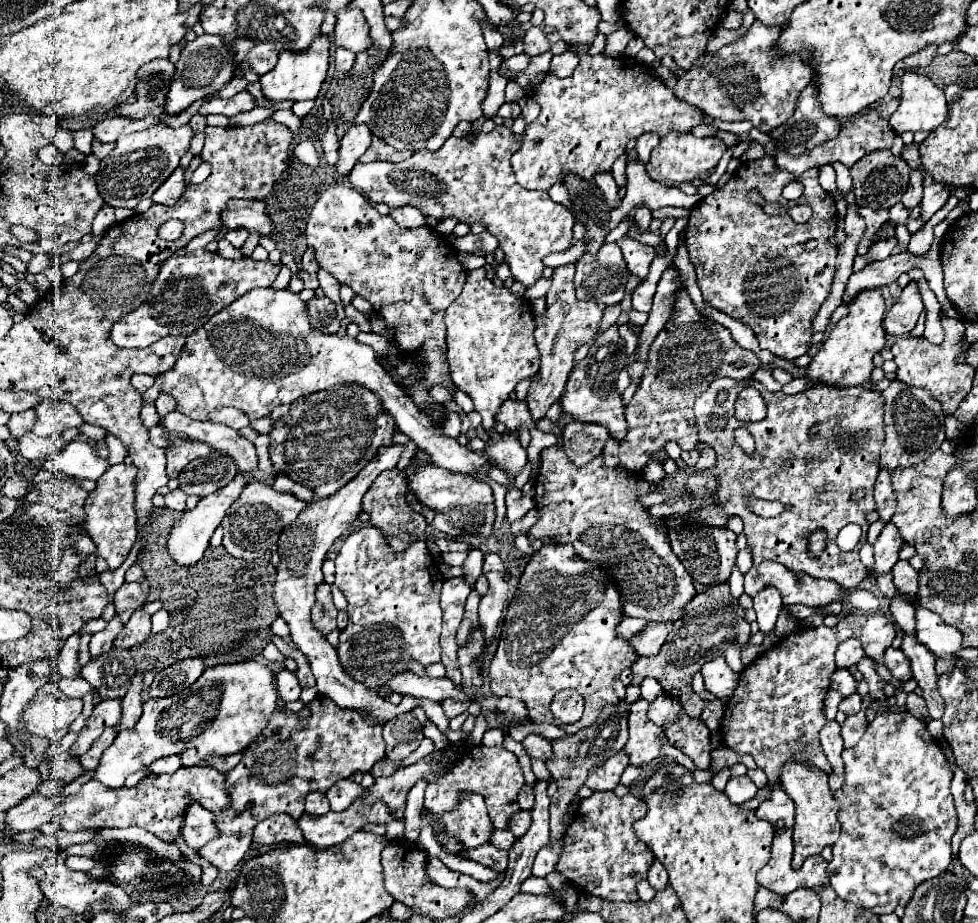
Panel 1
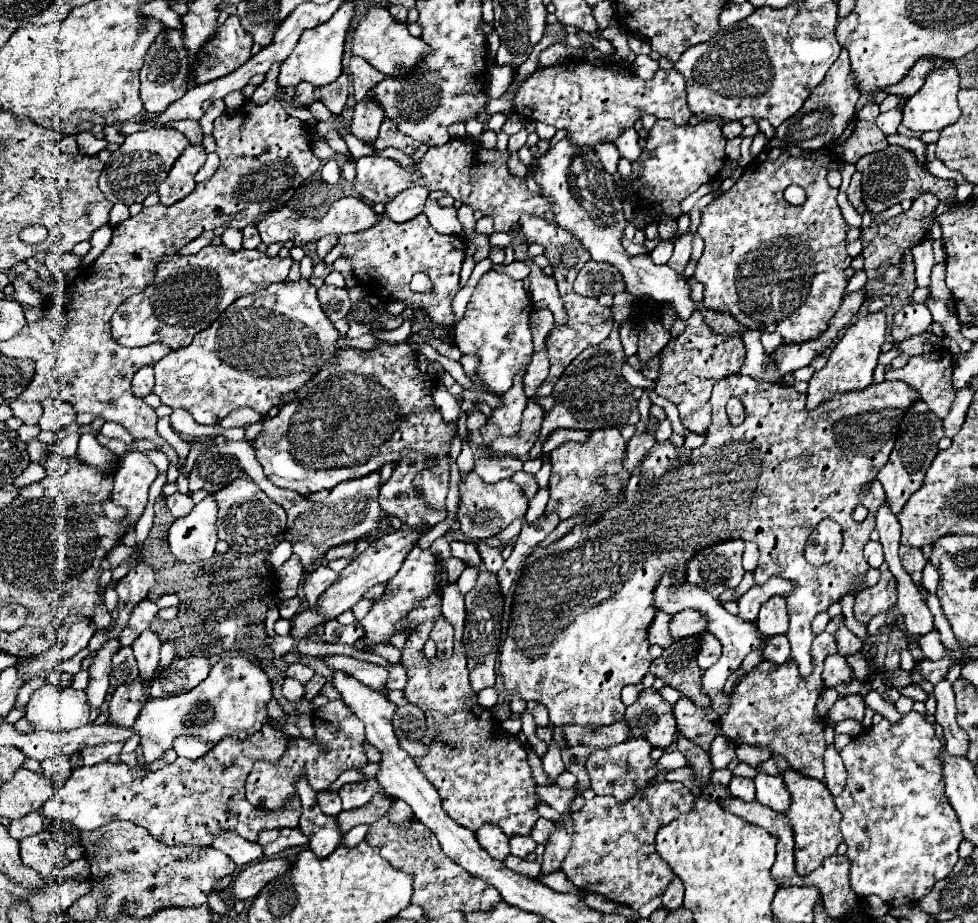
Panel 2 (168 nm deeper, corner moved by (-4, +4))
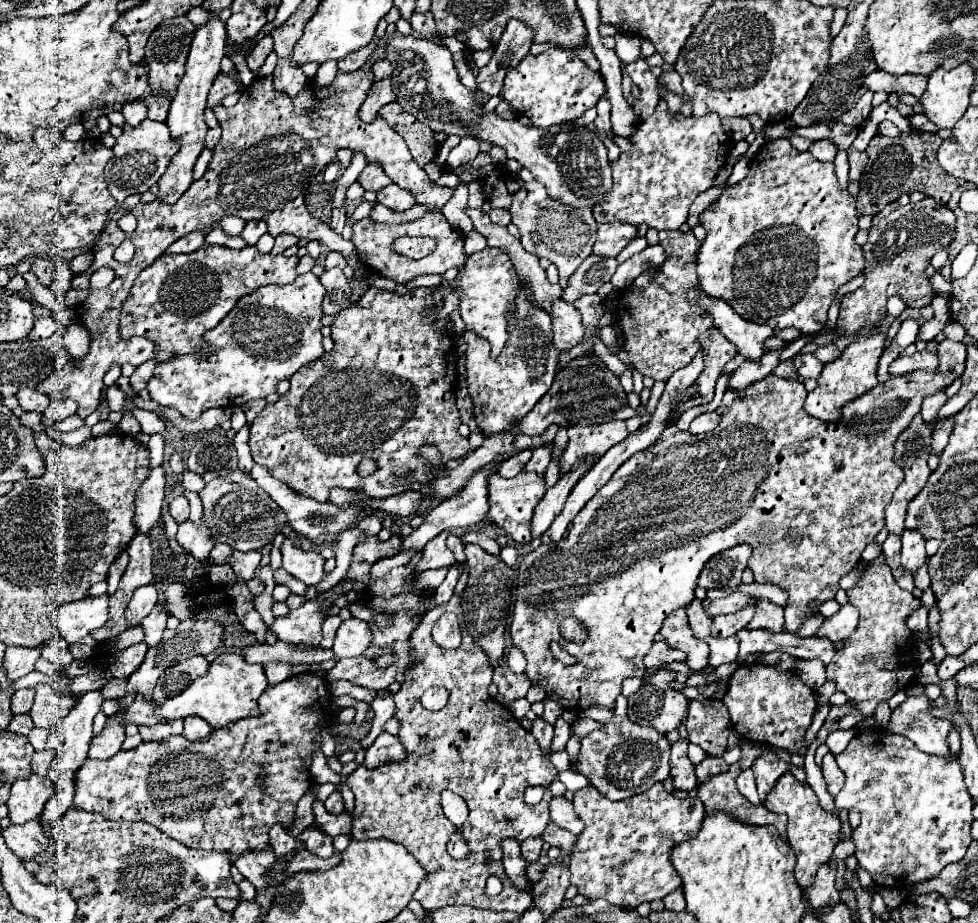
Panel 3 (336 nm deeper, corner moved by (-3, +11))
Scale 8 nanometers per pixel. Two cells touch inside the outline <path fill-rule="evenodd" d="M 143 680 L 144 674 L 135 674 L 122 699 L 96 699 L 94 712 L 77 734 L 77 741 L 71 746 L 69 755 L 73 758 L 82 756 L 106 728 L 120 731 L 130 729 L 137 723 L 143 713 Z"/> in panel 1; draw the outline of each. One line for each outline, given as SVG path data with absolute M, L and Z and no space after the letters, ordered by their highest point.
M135 674L129 684L128 692L121 699L122 704L122 718L115 727L116 731L122 729L130 729L143 713L143 702L142 694L145 688L145 683L143 683L144 674Z
M96 699L94 712L77 734L77 741L71 746L69 755L73 758L82 756L106 728L119 725L121 718L121 699Z

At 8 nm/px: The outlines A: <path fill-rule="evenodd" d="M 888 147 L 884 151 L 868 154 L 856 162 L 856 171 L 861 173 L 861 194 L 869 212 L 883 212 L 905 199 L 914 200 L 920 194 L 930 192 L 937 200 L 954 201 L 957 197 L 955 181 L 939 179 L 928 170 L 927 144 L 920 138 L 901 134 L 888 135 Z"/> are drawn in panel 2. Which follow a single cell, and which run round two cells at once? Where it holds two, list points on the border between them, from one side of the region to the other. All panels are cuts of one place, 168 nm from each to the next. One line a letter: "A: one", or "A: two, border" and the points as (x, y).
A: two, border (889, 144), (898, 144), (907, 148), (927, 170)

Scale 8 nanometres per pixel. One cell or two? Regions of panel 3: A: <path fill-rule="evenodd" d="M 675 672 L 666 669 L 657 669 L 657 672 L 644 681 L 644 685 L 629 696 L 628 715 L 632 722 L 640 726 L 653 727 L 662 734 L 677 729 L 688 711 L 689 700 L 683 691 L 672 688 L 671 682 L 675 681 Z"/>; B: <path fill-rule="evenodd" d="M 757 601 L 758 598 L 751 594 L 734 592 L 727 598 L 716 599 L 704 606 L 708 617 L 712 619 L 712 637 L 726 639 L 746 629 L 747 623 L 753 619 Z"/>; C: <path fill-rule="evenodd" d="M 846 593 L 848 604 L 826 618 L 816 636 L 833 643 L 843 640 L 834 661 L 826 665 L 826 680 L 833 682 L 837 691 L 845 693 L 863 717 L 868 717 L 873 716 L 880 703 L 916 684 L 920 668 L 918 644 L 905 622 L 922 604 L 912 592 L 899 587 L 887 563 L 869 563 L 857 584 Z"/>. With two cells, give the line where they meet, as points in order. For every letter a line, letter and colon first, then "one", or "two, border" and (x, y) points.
A: one
B: two, border (755, 605), (744, 606), (733, 613), (716, 615), (712, 619)
C: two, border (848, 603), (858, 610), (859, 617), (854, 630), (843, 640)

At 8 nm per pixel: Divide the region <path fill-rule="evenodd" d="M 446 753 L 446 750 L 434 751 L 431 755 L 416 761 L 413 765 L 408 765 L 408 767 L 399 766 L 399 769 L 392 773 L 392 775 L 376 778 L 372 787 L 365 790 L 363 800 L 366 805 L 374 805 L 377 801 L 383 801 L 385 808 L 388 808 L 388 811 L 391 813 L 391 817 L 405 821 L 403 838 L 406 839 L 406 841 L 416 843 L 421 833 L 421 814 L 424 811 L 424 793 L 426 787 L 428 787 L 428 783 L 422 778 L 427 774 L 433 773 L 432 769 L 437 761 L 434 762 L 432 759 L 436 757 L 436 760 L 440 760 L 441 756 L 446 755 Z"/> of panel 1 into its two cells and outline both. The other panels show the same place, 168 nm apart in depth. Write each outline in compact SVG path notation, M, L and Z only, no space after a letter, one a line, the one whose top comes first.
M434 751L431 755L420 759L405 767L399 766L399 769L392 775L376 778L374 784L365 790L363 800L366 805L374 805L377 801L383 801L385 808L391 813L391 817L397 820L404 819L404 809L406 809L406 795L417 781L423 776L433 773L433 767L441 756L446 755L447 751Z
M421 779L414 784L406 795L406 809L404 809L405 829L403 838L416 843L421 833L421 814L424 811L424 793L428 783Z

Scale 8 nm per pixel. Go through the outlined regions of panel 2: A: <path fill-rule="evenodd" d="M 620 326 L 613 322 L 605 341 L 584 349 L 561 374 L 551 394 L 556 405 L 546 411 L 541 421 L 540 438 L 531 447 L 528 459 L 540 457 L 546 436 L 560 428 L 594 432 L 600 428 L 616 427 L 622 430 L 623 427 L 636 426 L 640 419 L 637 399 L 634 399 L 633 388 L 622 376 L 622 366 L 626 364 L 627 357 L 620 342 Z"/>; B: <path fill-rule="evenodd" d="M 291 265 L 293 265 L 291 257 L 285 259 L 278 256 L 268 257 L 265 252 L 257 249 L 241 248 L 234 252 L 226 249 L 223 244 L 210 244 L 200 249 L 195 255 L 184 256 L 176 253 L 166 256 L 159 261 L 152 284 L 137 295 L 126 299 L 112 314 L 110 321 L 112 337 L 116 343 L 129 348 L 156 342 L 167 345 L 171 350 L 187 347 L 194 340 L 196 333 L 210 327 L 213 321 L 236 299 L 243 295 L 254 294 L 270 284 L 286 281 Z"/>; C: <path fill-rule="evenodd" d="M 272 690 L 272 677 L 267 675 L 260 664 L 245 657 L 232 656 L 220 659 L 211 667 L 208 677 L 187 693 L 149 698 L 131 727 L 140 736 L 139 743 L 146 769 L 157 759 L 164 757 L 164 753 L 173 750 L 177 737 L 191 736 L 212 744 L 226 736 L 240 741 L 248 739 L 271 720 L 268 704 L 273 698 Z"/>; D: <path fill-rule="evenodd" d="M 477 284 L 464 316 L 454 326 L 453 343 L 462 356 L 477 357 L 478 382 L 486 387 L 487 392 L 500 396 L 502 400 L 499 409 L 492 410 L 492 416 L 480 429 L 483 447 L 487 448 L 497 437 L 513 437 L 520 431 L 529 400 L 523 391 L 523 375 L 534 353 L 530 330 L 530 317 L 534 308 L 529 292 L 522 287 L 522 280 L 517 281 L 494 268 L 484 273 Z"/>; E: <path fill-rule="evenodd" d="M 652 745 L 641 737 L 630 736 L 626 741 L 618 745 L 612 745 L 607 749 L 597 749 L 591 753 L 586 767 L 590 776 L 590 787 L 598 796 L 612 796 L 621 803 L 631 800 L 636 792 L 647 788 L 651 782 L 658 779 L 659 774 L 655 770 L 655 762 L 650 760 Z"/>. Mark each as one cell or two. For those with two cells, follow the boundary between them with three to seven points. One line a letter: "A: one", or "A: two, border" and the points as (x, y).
A: one
B: one
C: one
D: two, border (524, 372), (520, 371), (513, 378), (511, 387), (500, 396)
E: one

